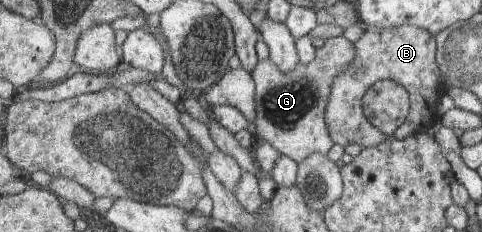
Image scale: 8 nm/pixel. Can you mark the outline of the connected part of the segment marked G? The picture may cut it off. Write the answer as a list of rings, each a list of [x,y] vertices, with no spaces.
[[[345,36],[326,39],[324,46],[316,50],[314,62],[308,66],[300,62],[296,70],[290,72],[282,72],[270,55],[262,59],[252,72],[256,85],[256,118],[259,120],[253,125],[253,131],[298,163],[308,160],[313,153],[328,154],[335,143],[327,122],[332,84],[336,76],[352,68],[355,60],[356,44]]]

